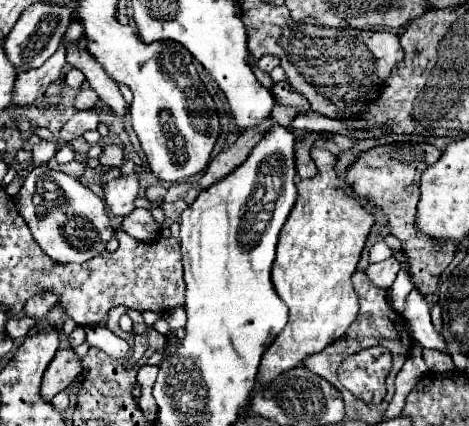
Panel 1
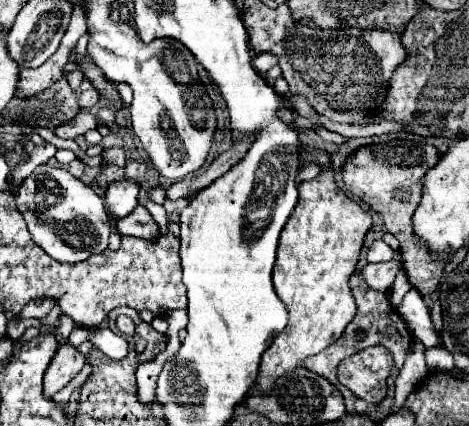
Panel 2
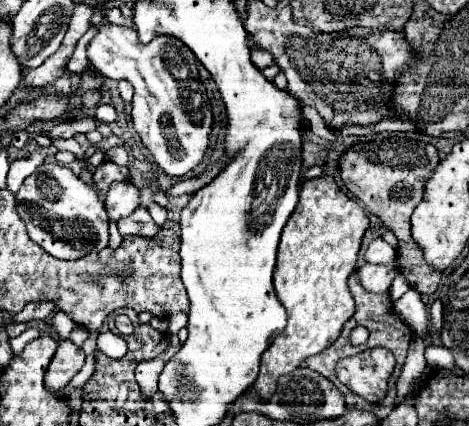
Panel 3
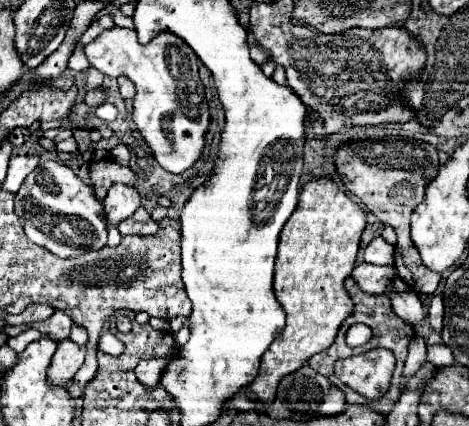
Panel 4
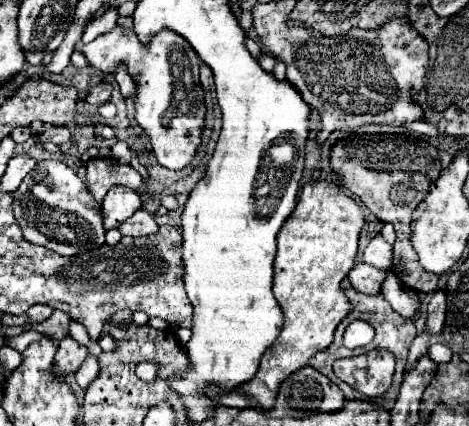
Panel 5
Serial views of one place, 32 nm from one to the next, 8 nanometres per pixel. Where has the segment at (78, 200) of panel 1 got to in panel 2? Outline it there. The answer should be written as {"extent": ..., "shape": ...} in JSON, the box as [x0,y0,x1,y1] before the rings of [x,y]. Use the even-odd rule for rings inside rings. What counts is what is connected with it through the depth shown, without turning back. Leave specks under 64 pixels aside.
{"extent":[16,164,110,262],"shape":[[[42,164],[24,180],[16,192],[16,200],[32,240],[54,260],[80,262],[108,248],[110,216],[104,208],[104,200],[68,170]]]}

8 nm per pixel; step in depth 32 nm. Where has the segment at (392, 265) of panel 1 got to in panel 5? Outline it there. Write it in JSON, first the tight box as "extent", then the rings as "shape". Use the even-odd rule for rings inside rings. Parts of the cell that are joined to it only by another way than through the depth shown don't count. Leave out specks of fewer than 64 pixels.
{"extent":[348,264,386,294],"shape":[[[356,264],[350,272],[348,278],[352,282],[352,288],[358,294],[378,294],[380,292],[380,280],[384,280],[386,270],[378,270],[370,264]]]}

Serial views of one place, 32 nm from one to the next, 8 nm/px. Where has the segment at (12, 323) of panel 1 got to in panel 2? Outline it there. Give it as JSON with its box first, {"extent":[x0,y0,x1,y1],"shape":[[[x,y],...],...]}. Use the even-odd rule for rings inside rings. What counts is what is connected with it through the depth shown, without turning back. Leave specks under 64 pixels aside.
{"extent":[6,318,42,338],"shape":[[[10,318],[6,334],[8,334],[10,338],[20,338],[20,336],[24,334],[24,330],[26,330],[26,328],[30,328],[30,326],[36,326],[36,328],[42,328],[42,322],[40,322],[40,320],[20,320],[20,322],[18,322],[18,320]]]}

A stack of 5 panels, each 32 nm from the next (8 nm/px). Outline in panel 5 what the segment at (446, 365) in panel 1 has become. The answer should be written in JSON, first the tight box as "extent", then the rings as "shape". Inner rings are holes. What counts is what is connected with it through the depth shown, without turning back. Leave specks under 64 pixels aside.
{"extent":[428,344,452,362],"shape":[[[432,344],[428,348],[428,354],[430,354],[430,358],[434,362],[444,362],[444,360],[450,360],[452,358],[452,350],[448,346],[444,346],[444,344]]]}

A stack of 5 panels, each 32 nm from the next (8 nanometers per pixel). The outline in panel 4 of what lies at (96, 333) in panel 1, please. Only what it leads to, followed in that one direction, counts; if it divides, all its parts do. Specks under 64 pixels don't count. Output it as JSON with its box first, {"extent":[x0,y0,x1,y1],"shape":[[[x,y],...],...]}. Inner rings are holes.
{"extent":[98,332,124,356],"shape":[[[104,332],[100,336],[100,340],[98,340],[98,348],[102,352],[106,352],[106,354],[114,354],[116,356],[116,354],[120,354],[124,350],[124,344],[116,336],[112,336],[110,332]]]}

